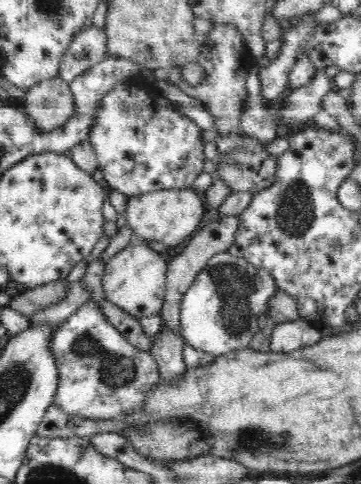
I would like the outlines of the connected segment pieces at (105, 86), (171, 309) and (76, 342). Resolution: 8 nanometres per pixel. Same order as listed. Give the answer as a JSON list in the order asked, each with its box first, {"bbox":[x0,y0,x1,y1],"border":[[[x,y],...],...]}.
[{"bbox":[70,57,140,116],"border":[[[108,57],[84,74],[77,76],[70,85],[74,97],[75,116],[84,114],[88,109],[97,107],[102,96],[112,86],[133,79],[140,71],[136,63],[117,57]]]},{"bbox":[161,215,239,334],"border":[[[220,215],[218,221],[208,222],[196,234],[192,234],[183,247],[182,252],[167,265],[166,273],[166,294],[164,297],[161,315],[165,328],[173,328],[177,334],[180,332],[180,308],[183,294],[190,288],[196,275],[207,266],[210,258],[215,254],[223,253],[229,250],[235,239],[235,232],[239,227],[239,215],[224,216]]]},{"bbox":[50,259,160,419],"border":[[[100,259],[91,261],[85,270],[84,276],[80,279],[85,288],[90,291],[90,299],[80,306],[74,314],[71,314],[62,324],[58,324],[56,334],[50,340],[50,351],[56,357],[58,365],[58,388],[54,394],[54,402],[62,411],[70,415],[76,415],[88,419],[114,419],[118,418],[122,412],[130,412],[136,408],[142,408],[148,390],[160,382],[158,365],[150,352],[140,352],[134,348],[116,330],[102,314],[99,304],[105,299],[103,286],[101,283],[106,263]]]}]

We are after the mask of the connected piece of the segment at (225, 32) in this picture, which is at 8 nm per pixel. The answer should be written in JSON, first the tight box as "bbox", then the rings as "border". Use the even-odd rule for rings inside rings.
{"bbox":[167,24,257,136],"border":[[[232,24],[214,25],[206,34],[213,47],[202,49],[197,58],[204,70],[206,78],[197,86],[188,85],[182,78],[179,69],[168,69],[167,81],[176,86],[184,94],[196,99],[199,104],[214,117],[214,130],[220,136],[230,136],[242,133],[241,117],[245,114],[248,89],[246,89],[247,76],[250,67],[253,67],[257,59],[251,56],[249,49],[244,45],[242,33]]]}

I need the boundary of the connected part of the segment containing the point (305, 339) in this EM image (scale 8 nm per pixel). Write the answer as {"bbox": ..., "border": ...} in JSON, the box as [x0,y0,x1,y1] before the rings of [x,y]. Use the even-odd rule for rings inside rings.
{"bbox":[270,320,324,352],"border":[[[300,320],[280,322],[270,334],[270,350],[272,352],[292,352],[304,346],[312,346],[320,342],[324,336],[310,323]]]}

